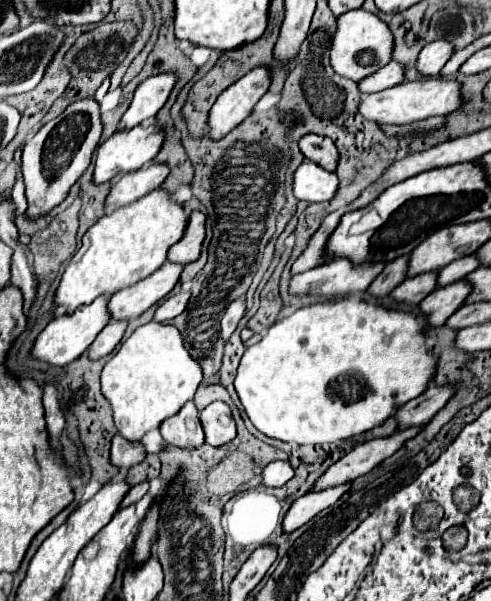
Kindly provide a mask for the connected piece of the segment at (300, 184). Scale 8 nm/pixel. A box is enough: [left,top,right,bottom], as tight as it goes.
[293,162,339,202]

